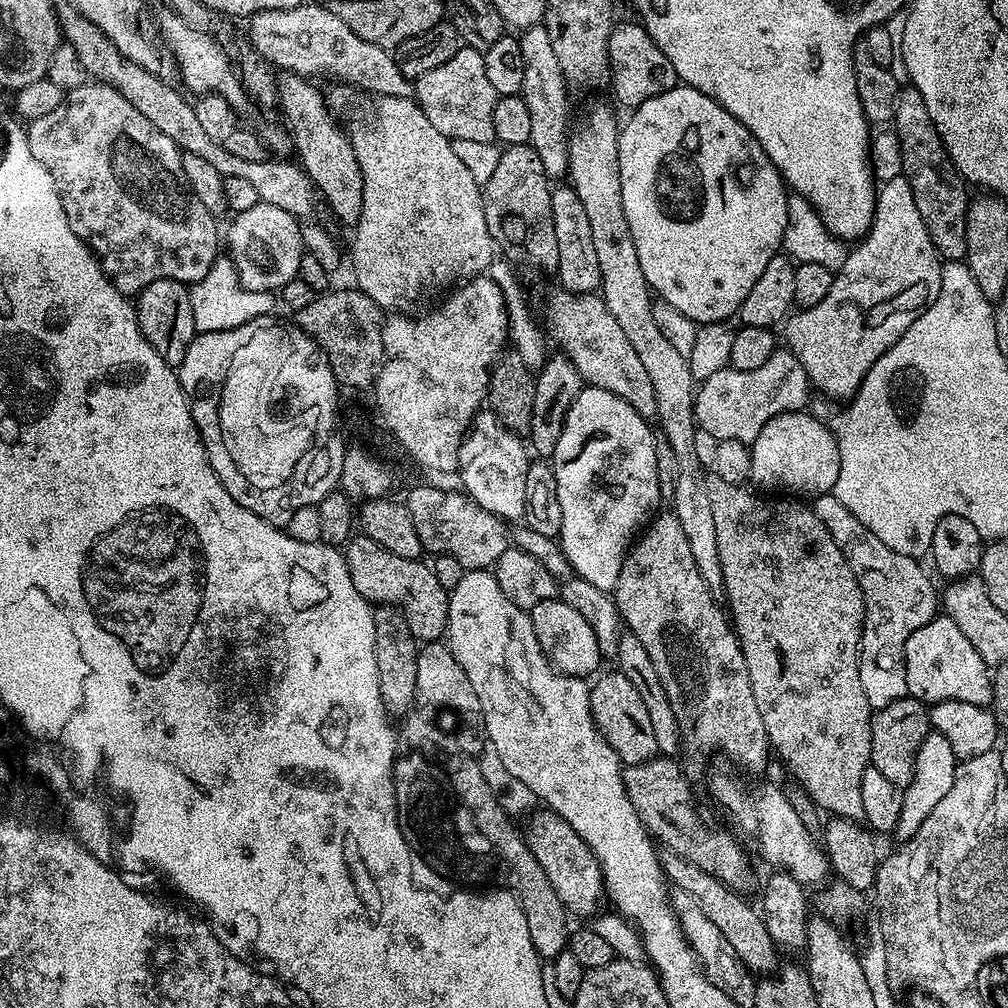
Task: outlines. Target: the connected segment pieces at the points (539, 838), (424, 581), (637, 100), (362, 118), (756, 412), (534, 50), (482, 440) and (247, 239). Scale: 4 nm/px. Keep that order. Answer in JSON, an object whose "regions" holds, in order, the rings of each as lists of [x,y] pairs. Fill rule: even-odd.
{"regions":[[[[551,810],[540,811],[531,813],[533,816],[528,824],[528,832],[526,828],[528,848],[534,854],[534,858],[538,858],[546,878],[550,878],[550,886],[554,886],[558,898],[569,913],[592,911],[595,913],[601,907],[600,899],[603,901],[606,896],[604,875],[596,856],[558,813]]],[[[360,534],[349,539],[344,561],[350,570],[354,590],[373,605],[391,604],[399,608],[417,642],[436,642],[447,633],[450,593],[438,583],[438,578],[434,578],[431,567],[423,559],[398,558],[398,554],[390,554],[390,550]]],[[[617,23],[613,27],[608,47],[608,61],[612,67],[610,89],[612,88],[617,102],[625,110],[642,106],[642,102],[646,102],[658,94],[666,94],[666,90],[677,87],[676,71],[670,58],[666,58],[666,54],[662,54],[662,50],[654,42],[654,38],[650,38],[643,23]]],[[[339,82],[331,86],[326,103],[342,121],[362,170],[362,214],[354,226],[356,237],[352,240],[355,287],[374,298],[382,310],[400,314],[412,310],[408,308],[414,307],[420,296],[487,273],[494,257],[494,241],[486,226],[482,186],[474,182],[466,162],[454,154],[452,141],[438,134],[415,99],[373,96]]],[[[777,350],[758,370],[738,370],[731,366],[719,368],[699,381],[696,389],[696,427],[715,440],[737,439],[750,446],[766,426],[766,422],[785,412],[798,412],[805,406],[810,381],[802,362],[787,350]]],[[[543,23],[525,28],[518,36],[522,46],[522,62],[526,62],[526,78],[522,93],[526,107],[530,110],[530,138],[528,143],[542,158],[542,170],[550,178],[567,177],[568,174],[568,88],[569,81],[564,75],[558,58],[554,55],[554,46],[550,46],[550,34]]],[[[492,411],[477,412],[475,423],[464,436],[458,462],[458,477],[464,483],[463,491],[474,503],[482,506],[482,510],[494,514],[499,520],[523,521],[526,510],[526,470],[530,463],[530,452],[525,441],[517,433],[502,426]]],[[[258,203],[250,206],[250,210],[235,213],[234,219],[226,228],[226,252],[246,290],[276,294],[299,277],[300,260],[306,249],[300,237],[302,224],[297,217],[278,210],[278,206]]]]}

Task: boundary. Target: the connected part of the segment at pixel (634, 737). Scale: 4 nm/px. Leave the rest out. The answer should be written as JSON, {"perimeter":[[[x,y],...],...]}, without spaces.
{"perimeter":[[[612,670],[605,676],[597,675],[590,688],[592,717],[600,725],[600,731],[614,746],[621,765],[641,764],[657,755],[654,729],[650,727],[650,713],[638,694],[638,689],[619,670]]]}

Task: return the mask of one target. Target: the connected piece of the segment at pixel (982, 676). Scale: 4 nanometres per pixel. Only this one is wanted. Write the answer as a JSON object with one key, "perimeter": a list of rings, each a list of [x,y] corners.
{"perimeter":[[[937,614],[926,626],[918,626],[918,630],[906,638],[904,665],[908,695],[929,706],[943,700],[991,705],[993,673],[990,666],[946,614]]]}

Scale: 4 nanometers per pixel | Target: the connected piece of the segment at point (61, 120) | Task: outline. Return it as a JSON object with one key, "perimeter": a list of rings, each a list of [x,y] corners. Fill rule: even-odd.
{"perimeter":[[[89,82],[82,85],[81,88],[75,88],[72,92],[67,93],[64,107],[58,109],[54,114],[46,114],[46,118],[31,121],[27,125],[26,131],[30,142],[30,154],[34,154],[34,158],[38,158],[38,162],[42,162],[42,166],[46,166],[46,170],[50,170],[60,191],[60,196],[64,200],[66,218],[70,222],[74,234],[78,234],[78,238],[96,253],[104,273],[108,275],[112,285],[120,293],[132,298],[143,288],[159,280],[177,280],[180,284],[191,286],[210,274],[222,252],[222,228],[216,225],[219,224],[217,217],[212,216],[210,211],[206,210],[201,199],[198,198],[198,194],[194,192],[187,180],[187,172],[184,169],[185,153],[180,151],[180,147],[173,140],[166,138],[166,134],[162,134],[162,130],[158,130],[158,126],[154,126],[154,122],[150,122],[150,118],[146,118],[146,114],[140,114],[130,102],[126,102],[126,98],[122,98],[116,88],[99,82]]]}

